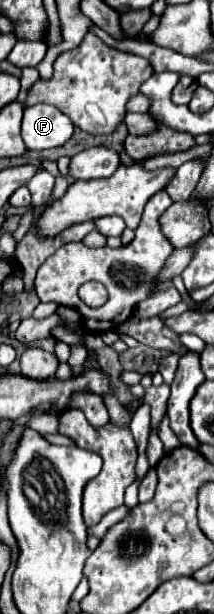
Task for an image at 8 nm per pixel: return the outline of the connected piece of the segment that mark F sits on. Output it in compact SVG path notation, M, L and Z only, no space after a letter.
M35 104L23 114L21 134L29 150L57 148L73 136L73 122L51 104Z

